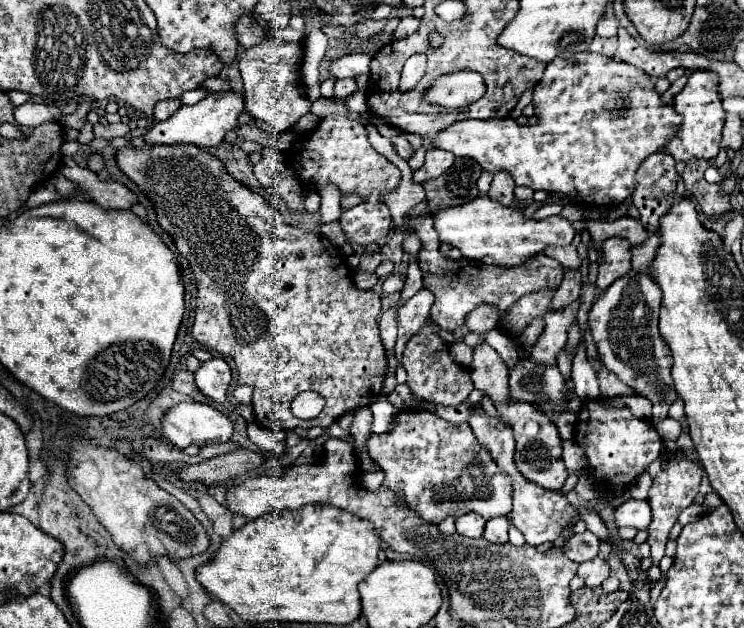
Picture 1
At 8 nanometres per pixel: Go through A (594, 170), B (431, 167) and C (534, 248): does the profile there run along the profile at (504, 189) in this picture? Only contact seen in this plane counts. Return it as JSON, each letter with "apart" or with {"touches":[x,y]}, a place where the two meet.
{"A":{"touches":[508,173]},"B":"apart","C":{"touches":[500,202]}}

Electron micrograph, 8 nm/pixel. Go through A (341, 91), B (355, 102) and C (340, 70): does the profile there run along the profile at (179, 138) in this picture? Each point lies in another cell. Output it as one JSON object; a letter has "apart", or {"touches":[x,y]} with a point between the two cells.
{"A":"apart","B":"apart","C":"apart"}

